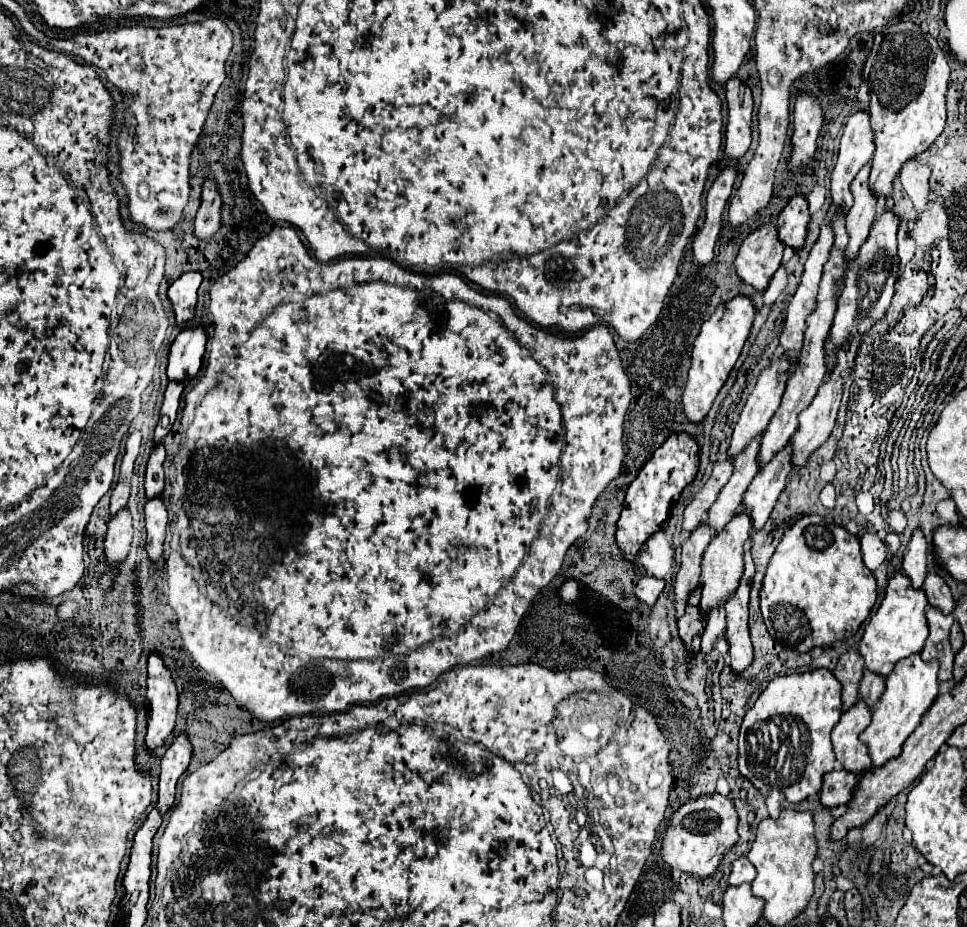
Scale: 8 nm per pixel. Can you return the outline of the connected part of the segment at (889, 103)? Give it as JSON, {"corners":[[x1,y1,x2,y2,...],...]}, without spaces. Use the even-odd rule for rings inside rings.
{"corners":[[898,22,874,36,874,46,862,74,870,84,870,122,876,132,870,190,876,198,890,198,904,162,926,152,942,134,946,122,944,96,950,68,938,42,914,22]]}

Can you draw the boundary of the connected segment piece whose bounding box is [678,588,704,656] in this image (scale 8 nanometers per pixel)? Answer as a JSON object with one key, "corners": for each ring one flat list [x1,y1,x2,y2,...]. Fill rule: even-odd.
{"corners":[[700,588,694,590,694,594,688,598,686,612,684,612,682,618,678,618,680,638,682,638,682,642,686,646,686,652,690,656,694,656,696,652,700,652,700,636,704,632,702,616,698,614,698,602,700,602]]}

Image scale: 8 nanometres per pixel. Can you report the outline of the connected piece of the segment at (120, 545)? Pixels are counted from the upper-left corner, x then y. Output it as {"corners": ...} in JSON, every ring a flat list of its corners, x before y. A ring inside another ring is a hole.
{"corners":[[128,508,120,510,112,520,108,522,108,534,104,540,104,556,106,556,106,570,100,576,102,592,112,590,116,574,120,570,120,564,126,560,132,544,132,516]]}

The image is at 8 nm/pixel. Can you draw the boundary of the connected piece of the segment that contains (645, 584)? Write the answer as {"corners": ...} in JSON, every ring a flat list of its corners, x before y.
{"corners":[[644,576,638,580,636,588,634,588,634,594,640,602,648,604,648,606,654,606,658,594,664,590,664,580,658,580,658,578,652,578,652,576]]}

